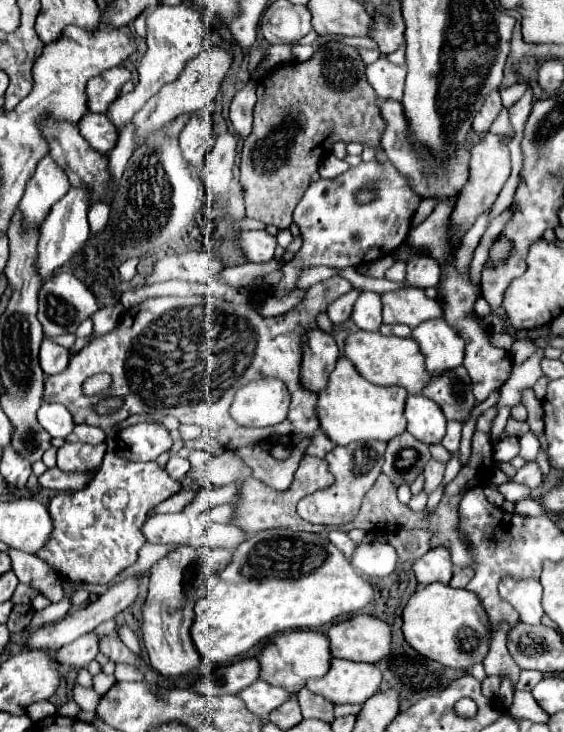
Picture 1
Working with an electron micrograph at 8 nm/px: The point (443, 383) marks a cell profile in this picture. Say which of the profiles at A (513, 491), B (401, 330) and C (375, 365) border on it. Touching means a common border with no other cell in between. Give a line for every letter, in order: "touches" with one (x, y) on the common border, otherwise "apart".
A: apart
B: apart
C: touches (426, 384)

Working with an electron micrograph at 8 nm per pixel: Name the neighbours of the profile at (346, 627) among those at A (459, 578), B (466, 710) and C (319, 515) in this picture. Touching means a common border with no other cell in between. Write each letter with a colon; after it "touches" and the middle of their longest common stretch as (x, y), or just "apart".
A: apart
B: apart
C: apart

